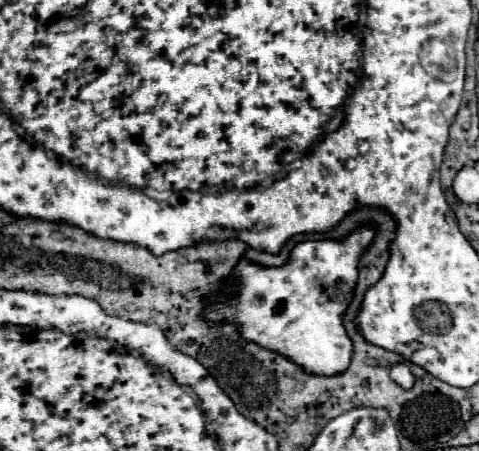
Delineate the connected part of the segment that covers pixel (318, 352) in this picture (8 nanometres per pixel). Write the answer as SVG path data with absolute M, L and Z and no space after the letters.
M361 227L345 241L323 239L299 243L283 267L263 269L241 259L233 269L237 283L225 289L227 293L237 289L239 295L223 303L207 303L203 313L211 321L235 323L245 339L289 357L309 373L343 373L353 353L351 339L343 327L343 311L351 303L357 283L357 263L361 253L369 247L373 233L373 227Z

